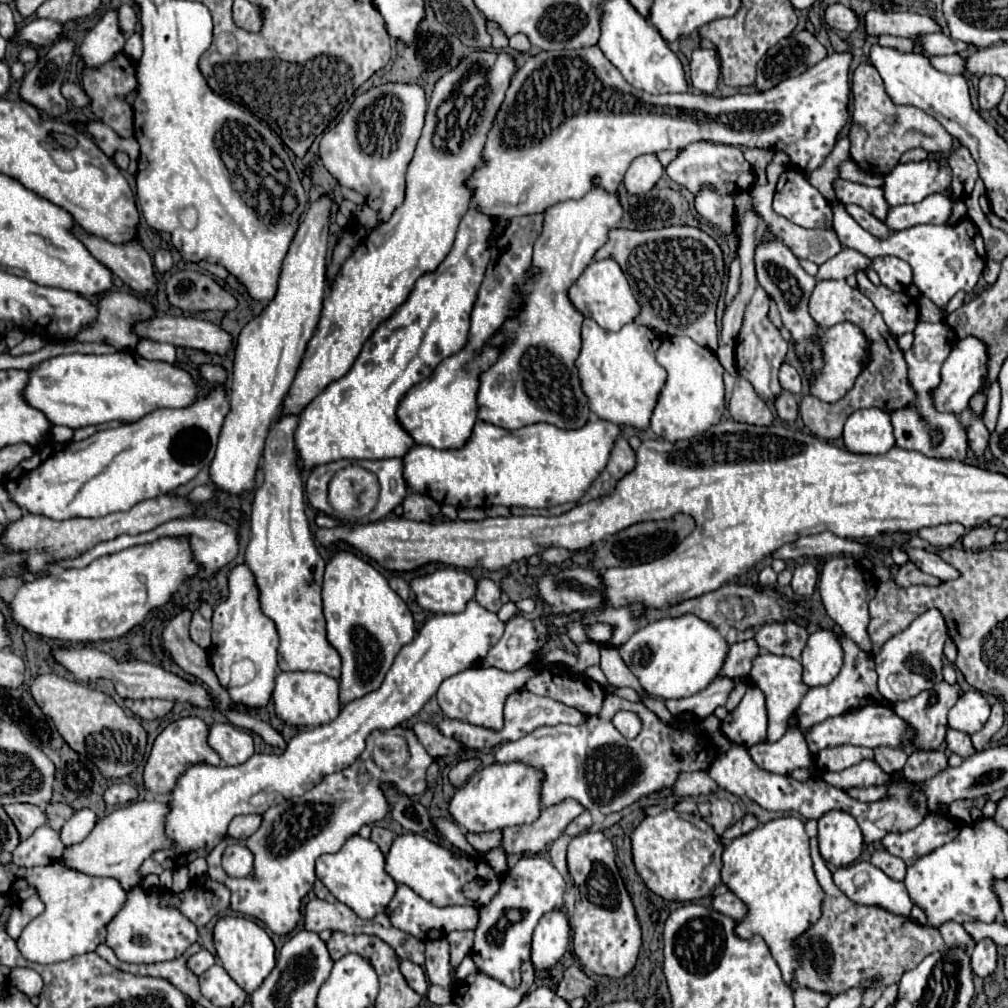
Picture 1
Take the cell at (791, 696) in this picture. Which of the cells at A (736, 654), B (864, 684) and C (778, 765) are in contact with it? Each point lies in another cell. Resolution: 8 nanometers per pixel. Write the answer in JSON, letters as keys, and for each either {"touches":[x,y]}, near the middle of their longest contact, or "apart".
{"A":{"touches":[751,663]},"B":{"touches":[800,700]},"C":{"touches":[777,740]}}

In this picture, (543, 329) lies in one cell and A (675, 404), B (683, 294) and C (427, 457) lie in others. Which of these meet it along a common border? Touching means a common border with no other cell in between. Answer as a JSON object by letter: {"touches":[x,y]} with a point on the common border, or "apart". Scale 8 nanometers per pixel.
{"A":"apart","B":{"touches":[604,242]},"C":{"touches":[533,424]}}

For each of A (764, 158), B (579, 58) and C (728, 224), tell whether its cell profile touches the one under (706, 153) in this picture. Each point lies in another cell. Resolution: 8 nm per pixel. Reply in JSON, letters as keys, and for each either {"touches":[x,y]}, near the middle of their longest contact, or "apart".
{"A":{"touches":[746,160]},"B":{"touches":[711,141]},"C":{"touches":[715,188]}}

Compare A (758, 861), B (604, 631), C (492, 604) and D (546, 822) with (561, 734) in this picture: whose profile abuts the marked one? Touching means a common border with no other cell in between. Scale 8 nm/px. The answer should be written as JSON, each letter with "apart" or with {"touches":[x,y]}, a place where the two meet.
{"A":"apart","B":"apart","C":"apart","D":{"touches":[564,800]}}

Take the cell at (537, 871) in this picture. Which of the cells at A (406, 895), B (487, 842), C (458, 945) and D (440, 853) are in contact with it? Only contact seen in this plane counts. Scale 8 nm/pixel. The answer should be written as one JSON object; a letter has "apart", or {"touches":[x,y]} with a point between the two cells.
{"A":{"touches":[478,918]},"B":"apart","C":{"touches":[472,942]},"D":{"touches":[494,894]}}

